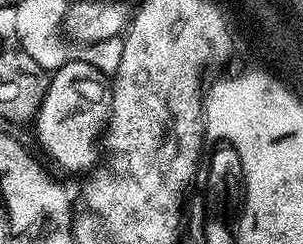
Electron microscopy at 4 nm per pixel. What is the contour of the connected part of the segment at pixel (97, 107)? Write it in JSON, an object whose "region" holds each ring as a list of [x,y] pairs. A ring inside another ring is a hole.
{"region":[[[79,58],[52,73],[35,127],[40,144],[59,165],[69,170],[86,171],[96,163],[97,139],[108,121],[108,97],[107,78]]]}

